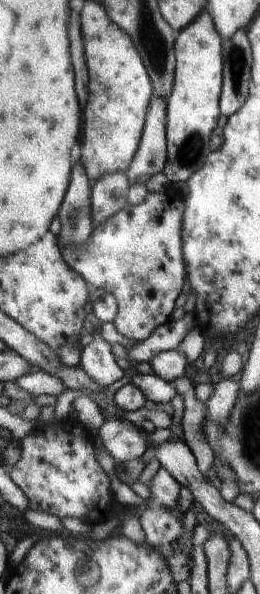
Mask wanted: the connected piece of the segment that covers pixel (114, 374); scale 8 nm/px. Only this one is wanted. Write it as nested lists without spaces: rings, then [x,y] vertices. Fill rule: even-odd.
[[[100,333],[94,334],[91,339],[80,355],[80,367],[96,381],[96,385],[109,386],[125,375],[124,370],[116,362],[111,345],[102,339]]]

